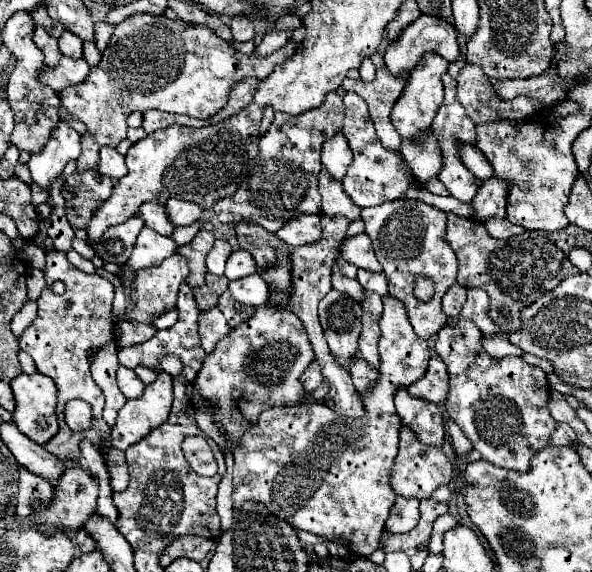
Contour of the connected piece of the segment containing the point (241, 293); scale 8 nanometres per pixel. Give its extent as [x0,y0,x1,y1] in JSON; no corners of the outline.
[229,270,269,308]

